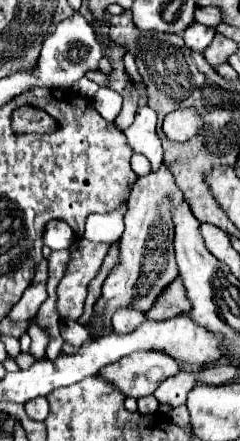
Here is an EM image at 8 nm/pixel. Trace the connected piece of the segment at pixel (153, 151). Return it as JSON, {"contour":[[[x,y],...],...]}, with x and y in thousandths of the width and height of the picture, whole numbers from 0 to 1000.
{"contour":[[[588,240],[571,249],[563,277],[513,304],[554,345],[604,349],[629,363],[638,385],[654,385],[679,363],[671,317],[654,308],[654,254],[638,254],[621,240]]]}

